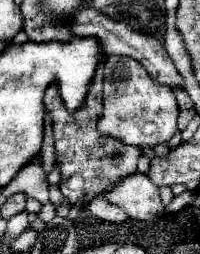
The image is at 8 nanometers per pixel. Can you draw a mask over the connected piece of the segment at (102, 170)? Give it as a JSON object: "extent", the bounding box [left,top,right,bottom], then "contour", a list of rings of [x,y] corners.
{"extent":[44,85,142,206],"contour":[[[56,85],[46,89],[44,105],[46,105],[46,111],[50,113],[50,119],[52,119],[56,164],[59,165],[61,171],[59,187],[71,206],[76,204],[77,201],[82,201],[84,205],[87,205],[94,197],[102,195],[104,191],[110,191],[120,179],[136,173],[142,149],[132,147],[132,145],[124,145],[116,139],[104,139],[102,135],[98,135],[96,129],[86,133],[86,127],[80,127],[78,123],[66,121],[68,111],[66,111],[60,95],[58,95]]]}

